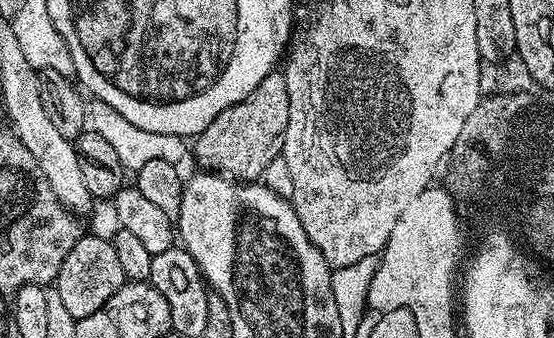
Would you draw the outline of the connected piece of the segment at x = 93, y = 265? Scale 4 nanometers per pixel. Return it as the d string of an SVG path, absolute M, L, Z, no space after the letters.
M83 235L76 246L69 251L61 264L59 277L53 282L54 292L61 295L61 303L65 303L65 311L76 319L85 315L100 312L107 300L125 283L121 263L117 260L117 251L110 240L103 237Z

